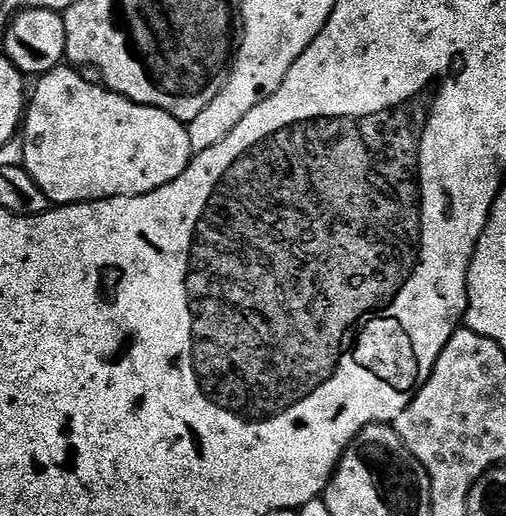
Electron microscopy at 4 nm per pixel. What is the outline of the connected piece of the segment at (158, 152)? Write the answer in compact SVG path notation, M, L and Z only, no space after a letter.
M59 67L41 74L37 78L38 86L35 89L33 86L32 96L29 98L24 114L24 124L20 129L20 140L24 147L22 165L28 171L28 175L32 175L32 179L36 179L40 191L44 191L44 195L50 202L61 207L64 205L81 205L84 201L103 201L106 197L139 197L172 183L190 166L192 160L190 140L188 139L186 125L183 122L176 120L172 115L168 115L168 111L160 111L156 107L141 105L128 100L124 95L113 93L101 83L93 85L88 78L81 77L78 73L81 72L74 67Z

